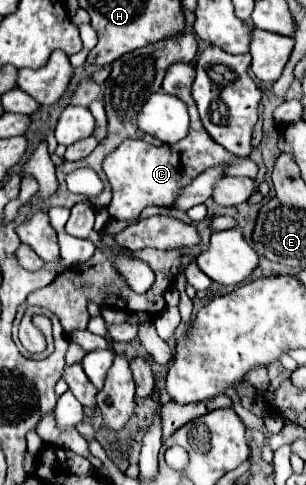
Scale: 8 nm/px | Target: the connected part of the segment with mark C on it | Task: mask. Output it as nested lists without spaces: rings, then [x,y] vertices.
[[[172,64],[164,78],[164,92],[178,96],[188,104],[190,112],[190,134],[168,146],[157,148],[145,143],[143,140],[126,140],[122,142],[106,160],[104,160],[104,172],[112,184],[114,198],[108,206],[108,212],[112,218],[118,220],[136,220],[140,212],[148,206],[172,206],[174,198],[184,190],[202,170],[214,166],[214,164],[226,164],[228,176],[250,176],[254,178],[258,174],[258,166],[250,158],[236,158],[234,154],[228,154],[222,150],[222,146],[214,144],[214,140],[202,130],[202,122],[198,118],[198,110],[194,106],[194,98],[190,94],[190,86],[194,80],[194,66],[192,64]]]

